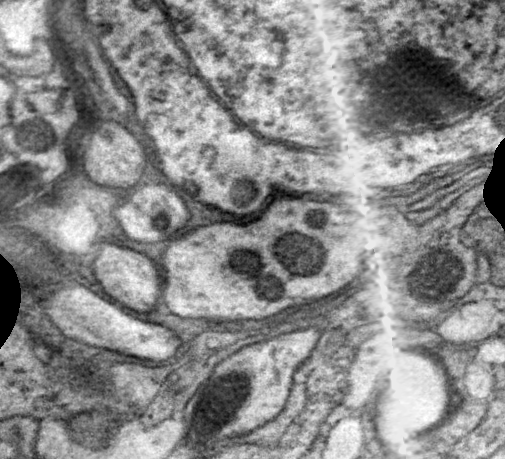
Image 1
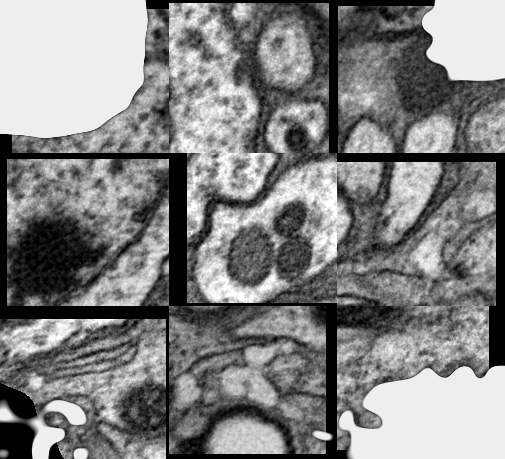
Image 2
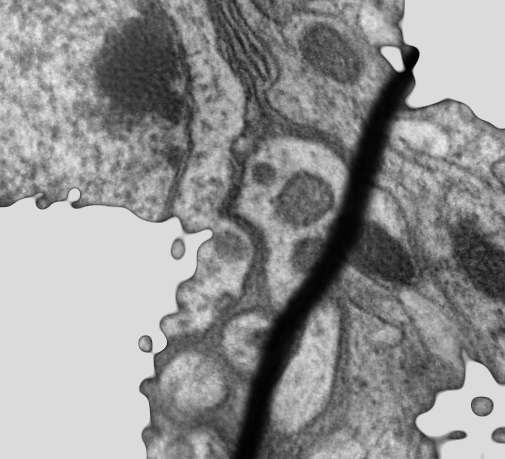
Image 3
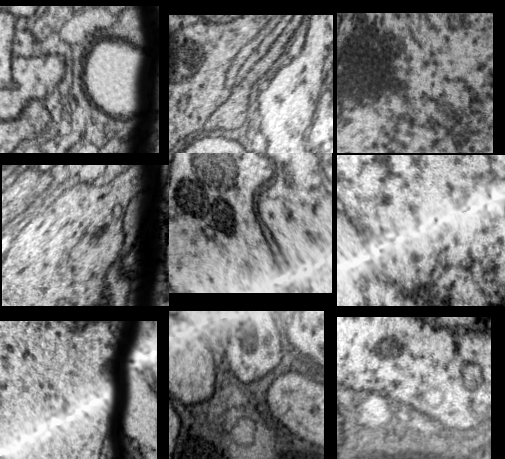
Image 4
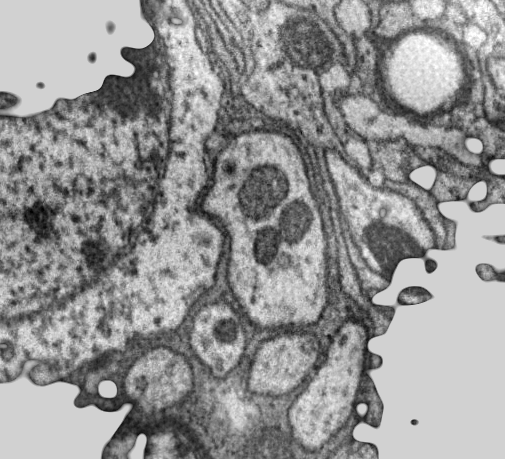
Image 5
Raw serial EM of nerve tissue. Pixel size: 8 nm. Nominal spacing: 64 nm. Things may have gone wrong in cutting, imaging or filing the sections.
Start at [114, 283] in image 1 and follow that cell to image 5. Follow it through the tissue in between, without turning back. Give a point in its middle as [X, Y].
[281, 364]

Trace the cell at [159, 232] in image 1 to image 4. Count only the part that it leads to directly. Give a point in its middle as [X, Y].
[253, 348]

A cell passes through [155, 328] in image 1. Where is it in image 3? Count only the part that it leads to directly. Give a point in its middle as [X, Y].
[300, 395]

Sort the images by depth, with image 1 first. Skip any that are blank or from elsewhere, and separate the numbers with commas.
1, 3, 5, 2, 4

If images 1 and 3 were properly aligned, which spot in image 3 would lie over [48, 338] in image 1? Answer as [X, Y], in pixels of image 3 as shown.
[326, 427]

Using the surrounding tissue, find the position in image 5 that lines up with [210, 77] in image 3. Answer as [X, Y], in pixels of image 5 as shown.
[189, 70]

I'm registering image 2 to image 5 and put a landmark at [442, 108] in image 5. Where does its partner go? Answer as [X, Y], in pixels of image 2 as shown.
[287, 444]

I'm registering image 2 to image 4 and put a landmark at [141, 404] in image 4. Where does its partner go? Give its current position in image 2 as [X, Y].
[409, 176]

